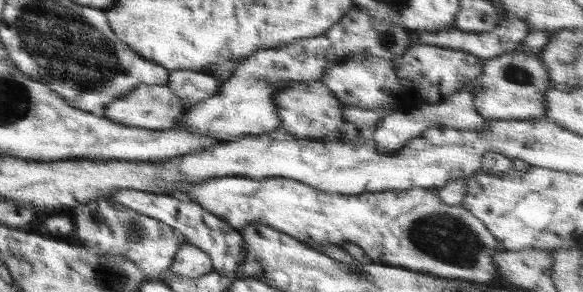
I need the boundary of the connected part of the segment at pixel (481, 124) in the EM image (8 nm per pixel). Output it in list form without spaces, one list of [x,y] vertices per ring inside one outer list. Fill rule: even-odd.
[[[465,83],[456,94],[449,96],[438,104],[420,105],[417,108],[396,110],[385,117],[381,117],[373,132],[372,139],[375,141],[377,151],[389,154],[400,151],[405,145],[408,145],[409,141],[416,139],[416,137],[421,137],[421,133],[429,128],[443,126],[481,131],[481,129],[487,127],[488,122],[491,121],[485,119],[485,116],[475,110],[471,87],[469,87],[469,83]]]

